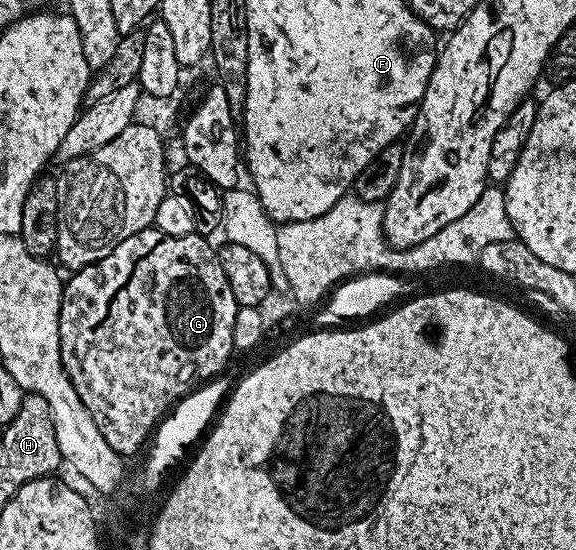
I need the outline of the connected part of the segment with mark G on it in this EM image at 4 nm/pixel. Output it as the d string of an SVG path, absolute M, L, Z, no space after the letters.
M157 228L141 230L136 236L128 236L108 256L104 256L99 262L93 262L82 270L73 271L65 279L62 288L62 303L60 304L60 352L62 353L62 367L66 369L66 375L72 380L84 408L96 420L96 428L100 428L100 436L108 440L108 445L121 456L134 454L138 449L145 447L151 441L152 435L164 415L179 400L191 393L199 384L221 375L222 370L229 360L230 354L235 353L232 340L232 324L236 324L236 312L238 301L232 296L232 288L228 288L228 276L224 276L224 268L218 259L218 251L212 245L211 239L200 234L188 236L168 236Z

